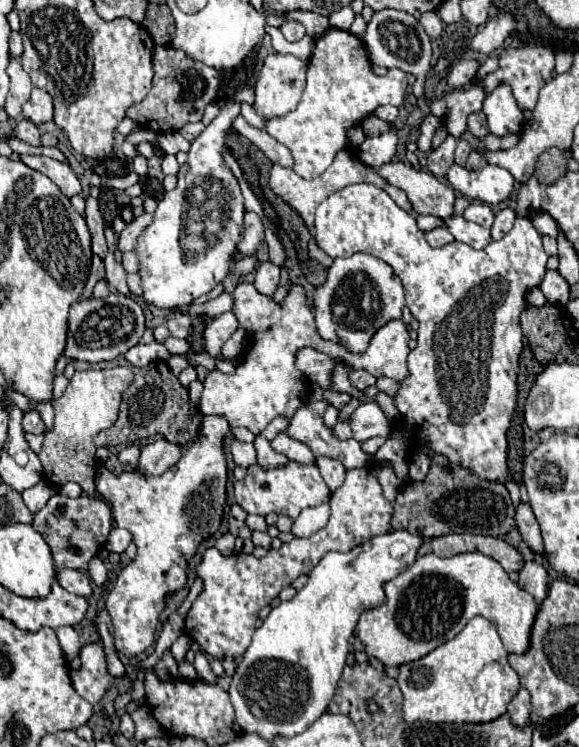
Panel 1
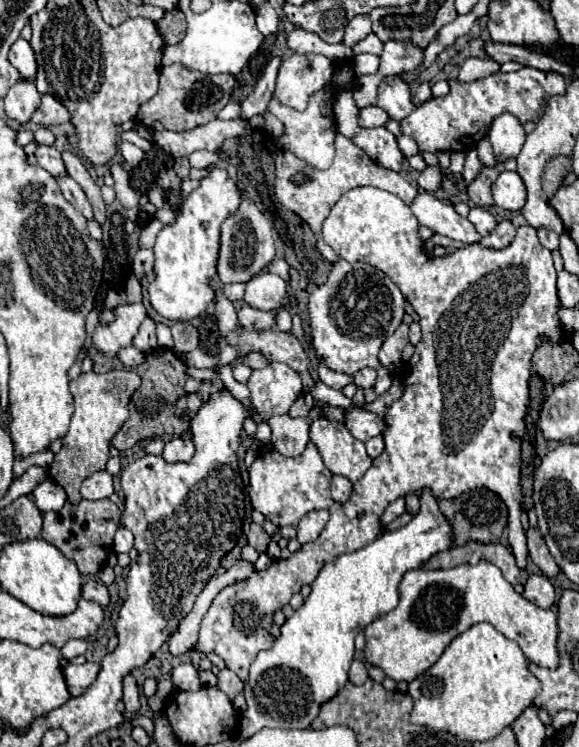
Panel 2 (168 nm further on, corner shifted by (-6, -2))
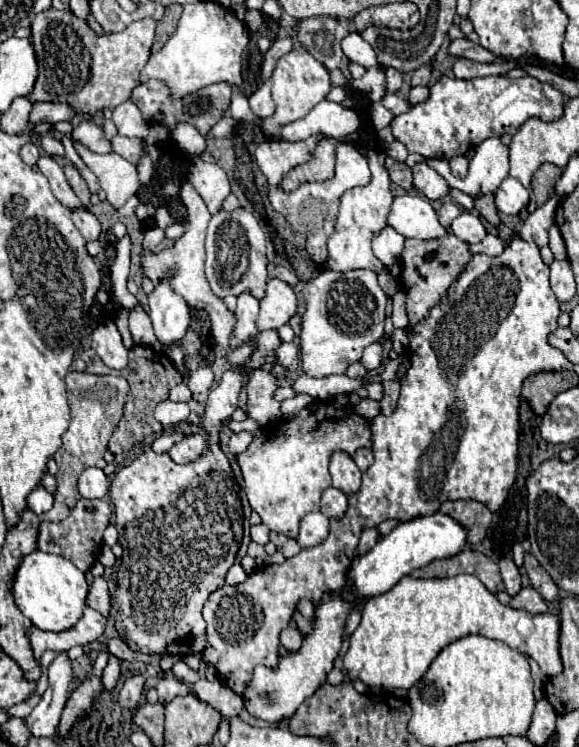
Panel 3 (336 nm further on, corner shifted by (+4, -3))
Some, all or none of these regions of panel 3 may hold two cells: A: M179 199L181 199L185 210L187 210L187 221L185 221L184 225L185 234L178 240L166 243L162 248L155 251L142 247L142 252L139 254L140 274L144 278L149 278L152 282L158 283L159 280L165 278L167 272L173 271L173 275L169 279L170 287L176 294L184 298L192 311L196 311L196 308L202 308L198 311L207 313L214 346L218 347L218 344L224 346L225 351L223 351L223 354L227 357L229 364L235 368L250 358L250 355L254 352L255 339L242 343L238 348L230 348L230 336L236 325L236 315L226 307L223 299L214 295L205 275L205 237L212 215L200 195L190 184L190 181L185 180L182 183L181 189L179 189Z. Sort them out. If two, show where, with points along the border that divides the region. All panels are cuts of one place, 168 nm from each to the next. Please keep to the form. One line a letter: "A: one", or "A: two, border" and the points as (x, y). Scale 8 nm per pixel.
A: one

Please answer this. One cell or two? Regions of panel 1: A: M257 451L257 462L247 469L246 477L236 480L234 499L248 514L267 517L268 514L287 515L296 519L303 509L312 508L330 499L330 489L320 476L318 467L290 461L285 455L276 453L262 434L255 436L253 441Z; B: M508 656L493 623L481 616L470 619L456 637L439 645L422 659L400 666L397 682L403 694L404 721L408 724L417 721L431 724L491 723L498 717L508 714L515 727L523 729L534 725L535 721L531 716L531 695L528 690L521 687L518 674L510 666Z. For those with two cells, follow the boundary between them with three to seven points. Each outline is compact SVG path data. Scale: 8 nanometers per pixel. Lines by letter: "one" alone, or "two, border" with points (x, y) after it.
A: two, border (288, 460), (283, 464), (269, 468), (264, 468), (257, 463)
B: two, border (521, 687), (507, 705), (507, 713)

